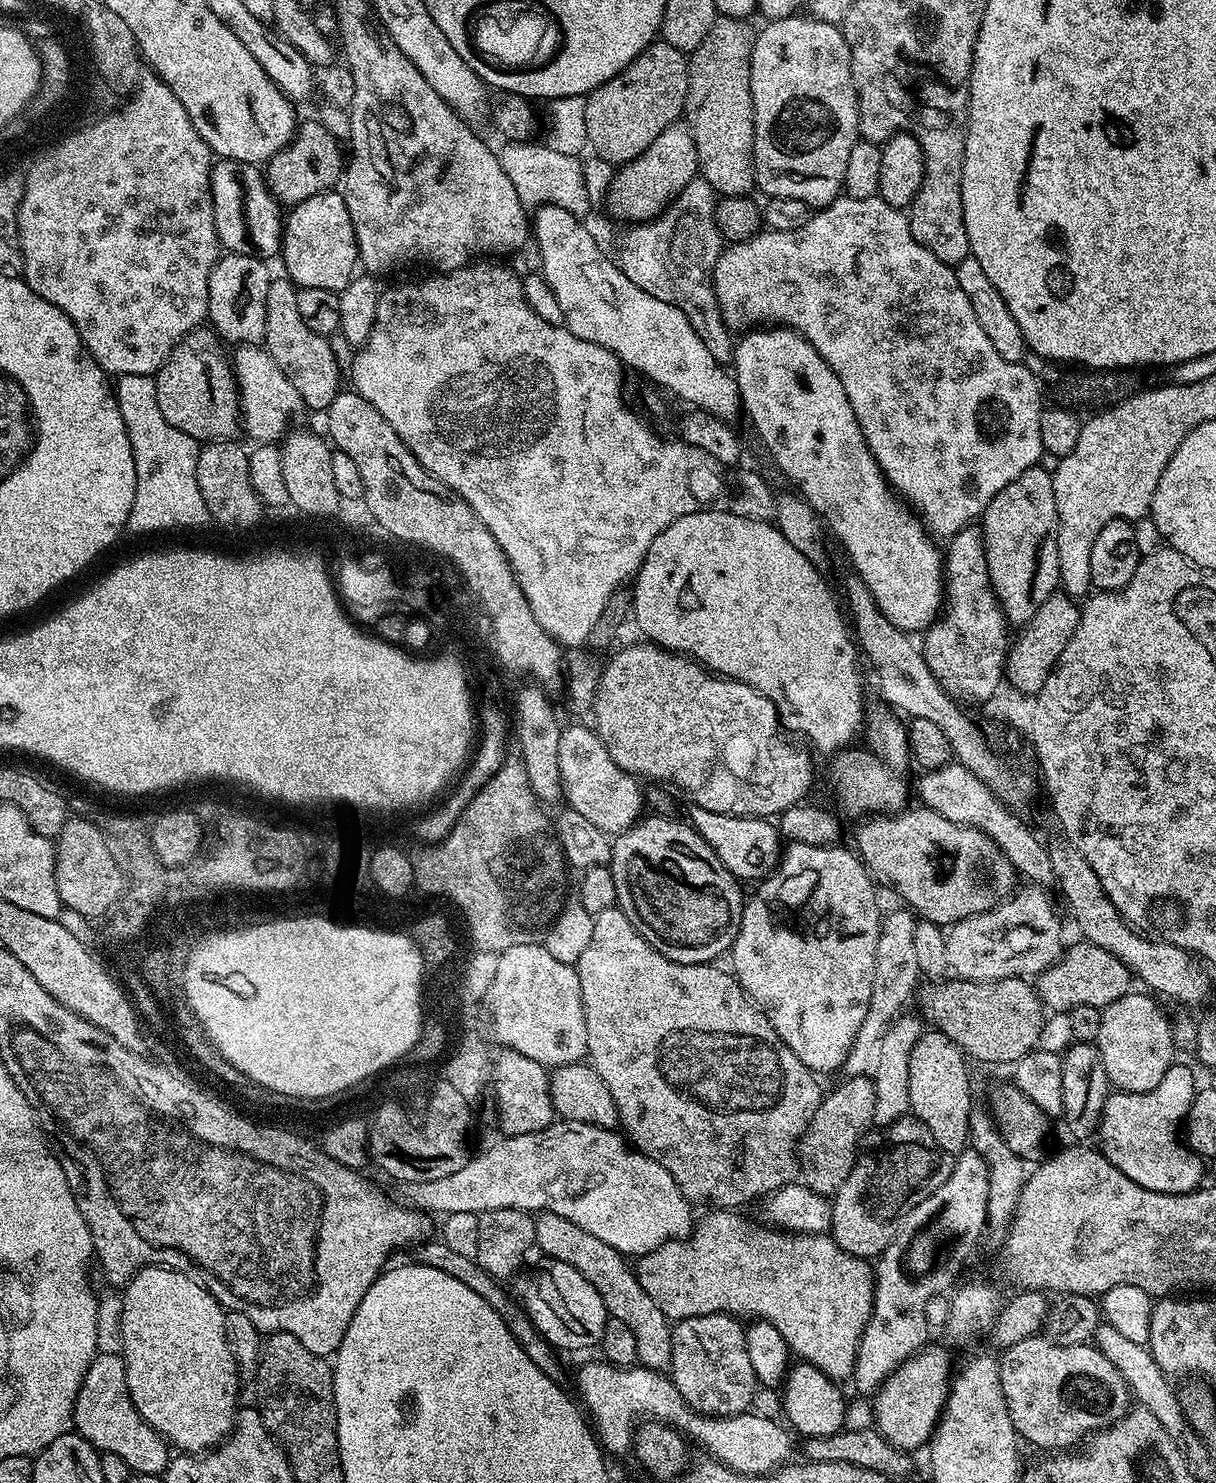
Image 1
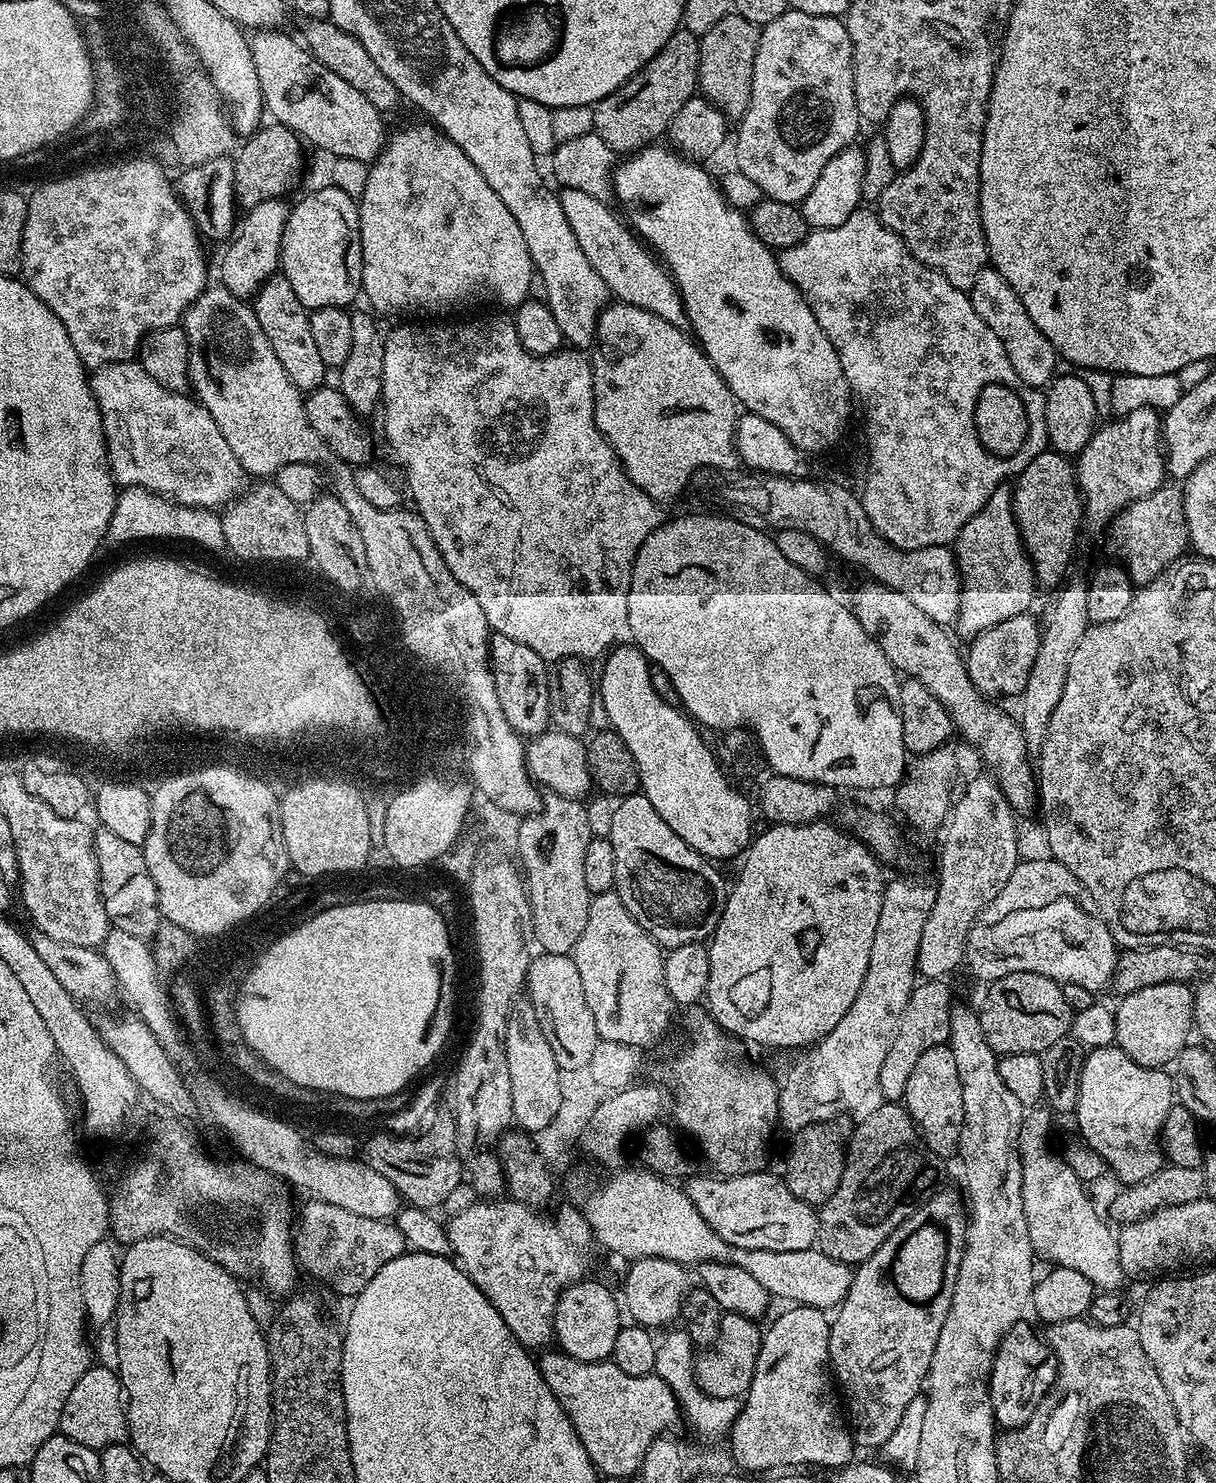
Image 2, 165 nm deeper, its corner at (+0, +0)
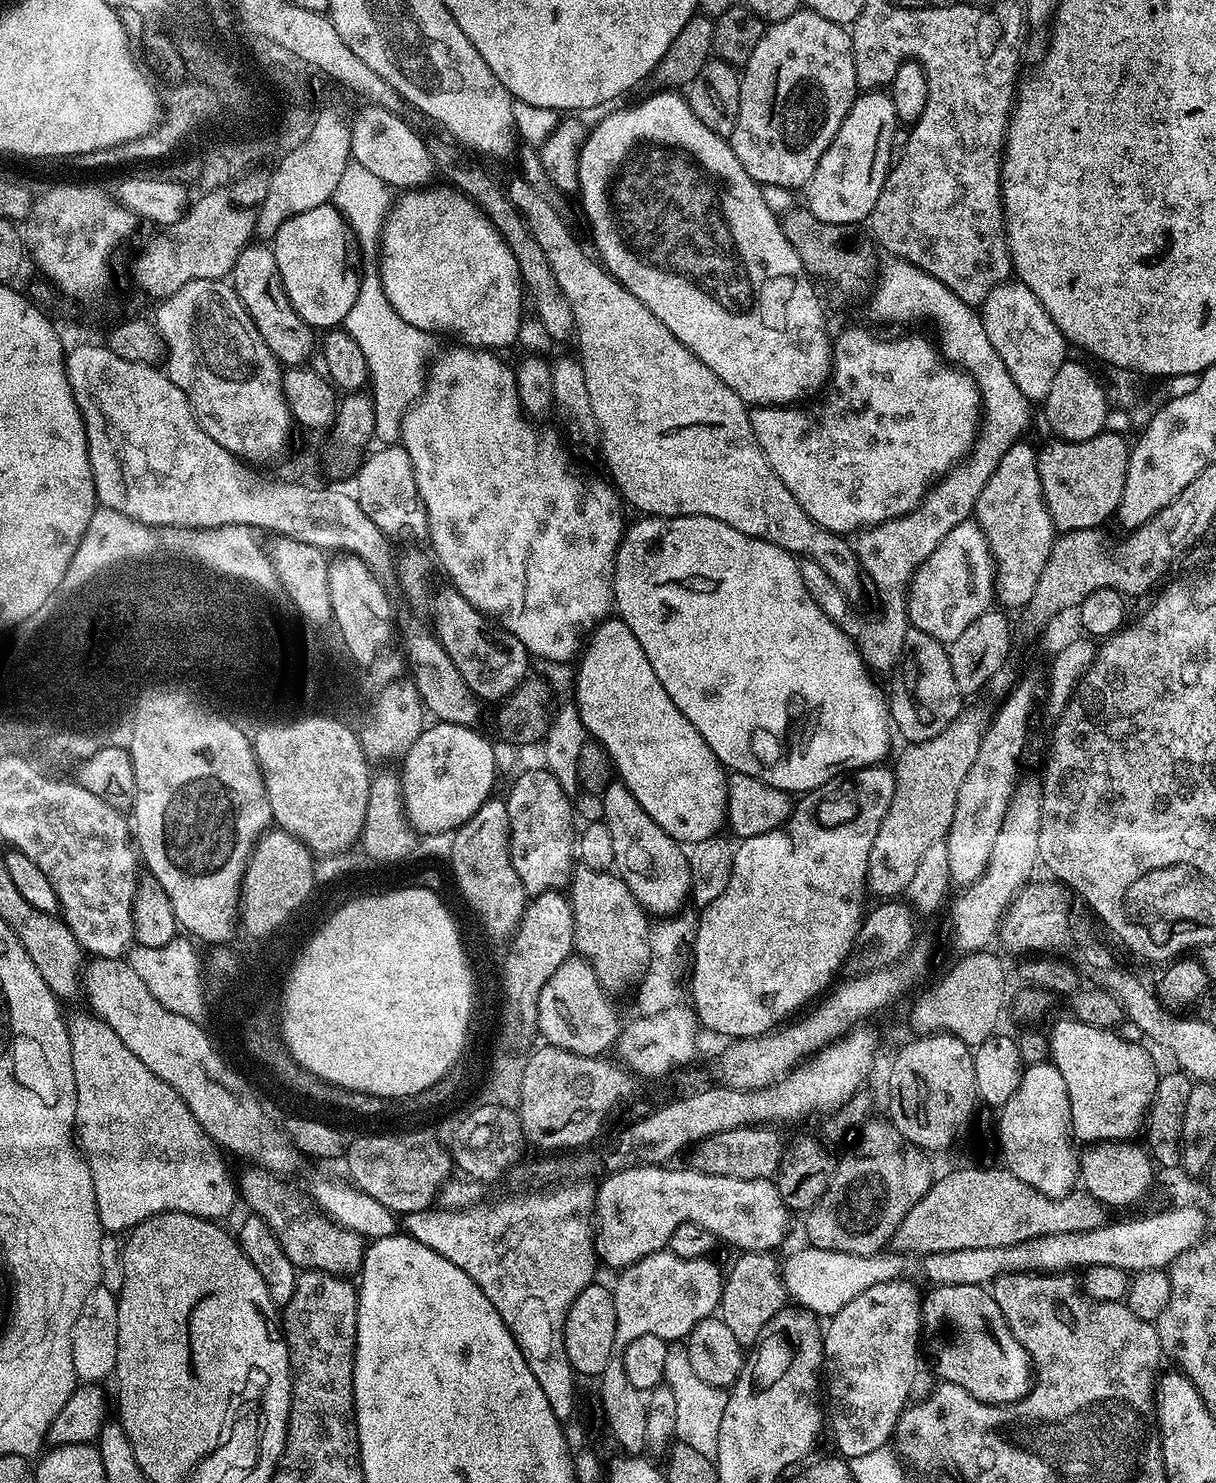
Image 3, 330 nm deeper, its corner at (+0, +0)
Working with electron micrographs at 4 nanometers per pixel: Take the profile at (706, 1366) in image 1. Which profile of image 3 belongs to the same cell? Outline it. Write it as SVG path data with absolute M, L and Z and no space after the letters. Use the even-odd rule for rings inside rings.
M740 1252L737 1257L732 1269L726 1272L718 1318L742 1346L752 1346L762 1334L766 1322L786 1307L790 1297L784 1286L781 1261L776 1261L772 1252Z

